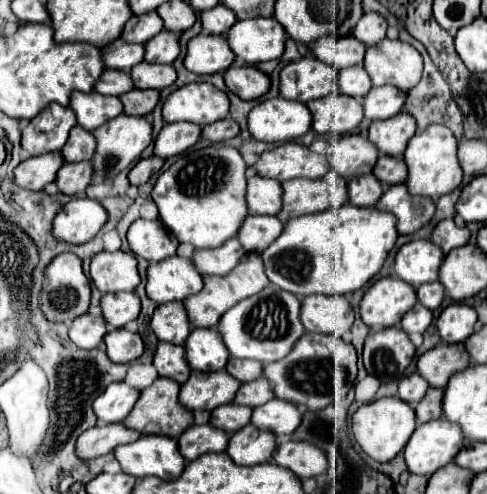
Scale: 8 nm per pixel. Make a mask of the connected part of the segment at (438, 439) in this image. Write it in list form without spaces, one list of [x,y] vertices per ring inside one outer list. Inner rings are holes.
[[[444,417],[416,427],[404,447],[404,461],[416,475],[430,477],[440,467],[448,465],[462,447],[462,431]]]

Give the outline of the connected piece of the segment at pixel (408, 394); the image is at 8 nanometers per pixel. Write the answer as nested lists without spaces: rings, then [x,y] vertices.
[[[412,373],[412,375],[400,379],[400,385],[398,385],[398,397],[400,397],[402,401],[414,405],[414,403],[418,403],[418,401],[424,397],[426,389],[428,389],[426,381],[424,381],[418,373]]]

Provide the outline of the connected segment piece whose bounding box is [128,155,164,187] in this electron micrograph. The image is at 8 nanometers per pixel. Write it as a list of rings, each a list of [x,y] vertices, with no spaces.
[[[154,155],[148,157],[148,159],[140,159],[140,161],[130,169],[130,173],[128,173],[130,185],[140,187],[140,185],[148,183],[148,179],[150,179],[152,175],[156,175],[156,173],[162,169],[162,165],[164,165],[164,161],[162,161],[160,157],[154,157]]]

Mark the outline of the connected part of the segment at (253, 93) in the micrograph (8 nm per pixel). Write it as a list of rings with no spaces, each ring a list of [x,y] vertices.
[[[230,67],[224,71],[226,87],[240,99],[258,99],[270,89],[270,79],[256,67]]]

